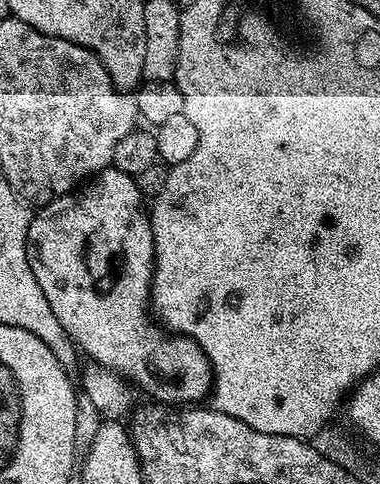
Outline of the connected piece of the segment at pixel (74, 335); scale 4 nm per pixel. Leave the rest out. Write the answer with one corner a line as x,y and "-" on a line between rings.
114,166
105,168
103,171
98,172
96,176
92,176
82,186
66,192
66,194
59,196
56,200
50,200
48,204
42,205
32,215
29,234
27,235
27,261
33,270
33,278
37,278
37,286
41,286
41,294
45,294
45,299
49,301
49,307
53,310
53,315
57,317
57,322
61,322
61,326
67,331
67,336
82,355
84,352
85,355
92,356
95,359
92,361
98,367
110,369
111,372
129,381
136,389
138,389
137,387
144,388
152,396
150,397
152,401
162,402
167,406
191,406
196,402
203,402
208,399
213,383
211,363
206,351
201,346
197,346
197,342
192,340
190,336
180,336
164,330
149,315
149,309
151,308
151,282
156,277
155,247
153,246
153,230
151,229
149,208
146,203
144,205
143,203
145,203
145,197
138,188
136,177
125,174
121,170
114,168

